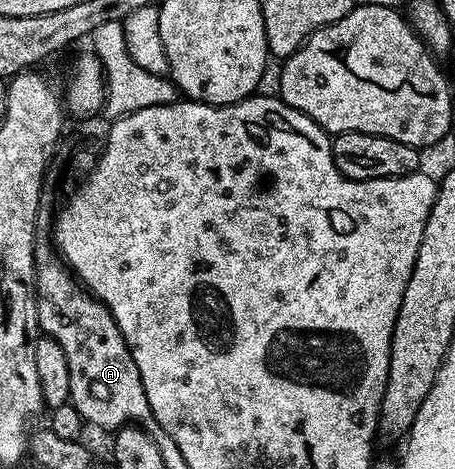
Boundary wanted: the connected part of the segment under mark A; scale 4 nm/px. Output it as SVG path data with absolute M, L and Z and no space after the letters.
M41 245L37 249L37 316L40 330L48 338L59 341L63 353L67 353L67 369L71 377L69 398L86 424L94 423L108 433L113 433L119 427L145 425L153 419L139 369L129 355L129 347L121 335L119 325L105 304L82 288L52 246Z

